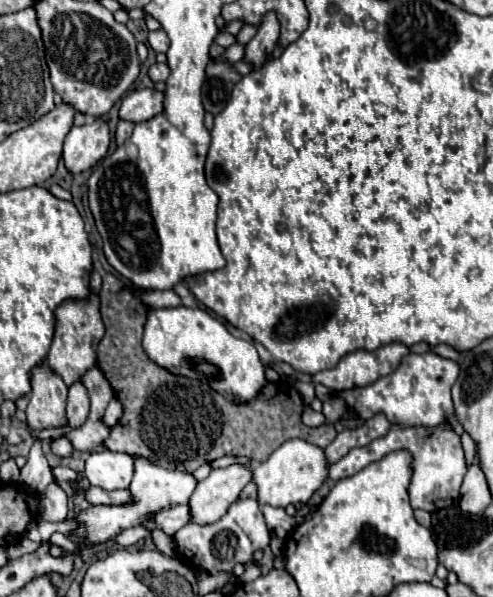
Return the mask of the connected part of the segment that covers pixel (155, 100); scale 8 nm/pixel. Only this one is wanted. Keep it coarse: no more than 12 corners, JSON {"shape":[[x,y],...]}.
{"shape":[[154,89],[128,93],[118,109],[124,121],[158,115],[164,95]]}

